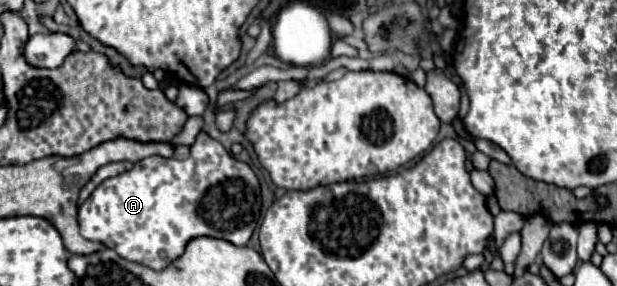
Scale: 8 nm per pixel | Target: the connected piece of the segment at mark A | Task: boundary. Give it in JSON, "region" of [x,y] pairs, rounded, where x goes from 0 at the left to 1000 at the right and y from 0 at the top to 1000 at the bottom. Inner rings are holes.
{"region":[[[324,462],[318,476],[318,497],[308,510],[305,552],[285,559],[285,552],[240,545],[220,566],[214,594],[169,629],[130,720],[126,776],[136,832],[172,853],[175,867],[188,874],[198,902],[211,916],[263,944],[266,930],[272,930],[272,916],[279,916],[298,881],[305,839],[321,825],[360,832],[382,860],[399,860],[421,762],[421,706],[425,706],[421,636],[408,601],[408,587],[373,545],[360,517],[360,503],[344,490],[334,462]]]}

